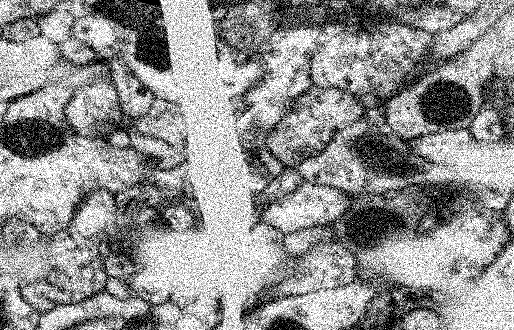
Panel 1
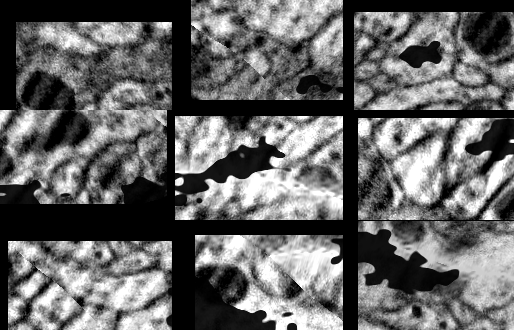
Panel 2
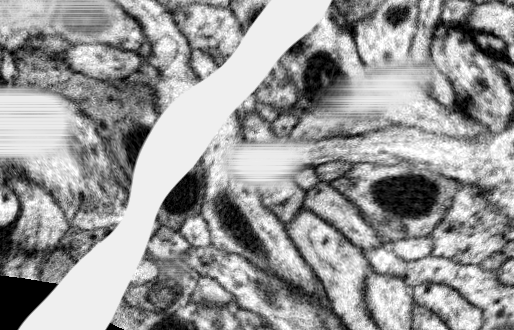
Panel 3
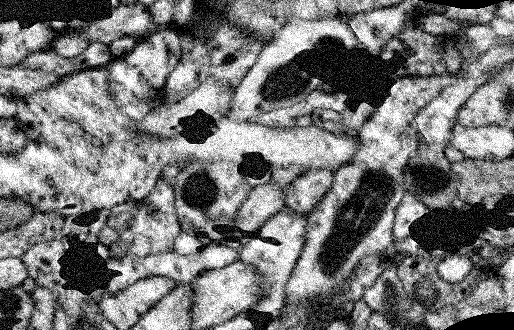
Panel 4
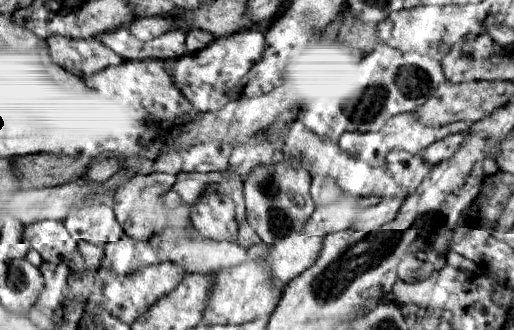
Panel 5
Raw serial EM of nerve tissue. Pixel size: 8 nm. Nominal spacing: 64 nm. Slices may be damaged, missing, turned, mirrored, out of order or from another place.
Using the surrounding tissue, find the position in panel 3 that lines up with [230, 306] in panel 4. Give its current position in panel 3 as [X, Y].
[374, 314]

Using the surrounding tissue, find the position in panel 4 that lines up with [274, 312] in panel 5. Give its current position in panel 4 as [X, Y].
[284, 297]

